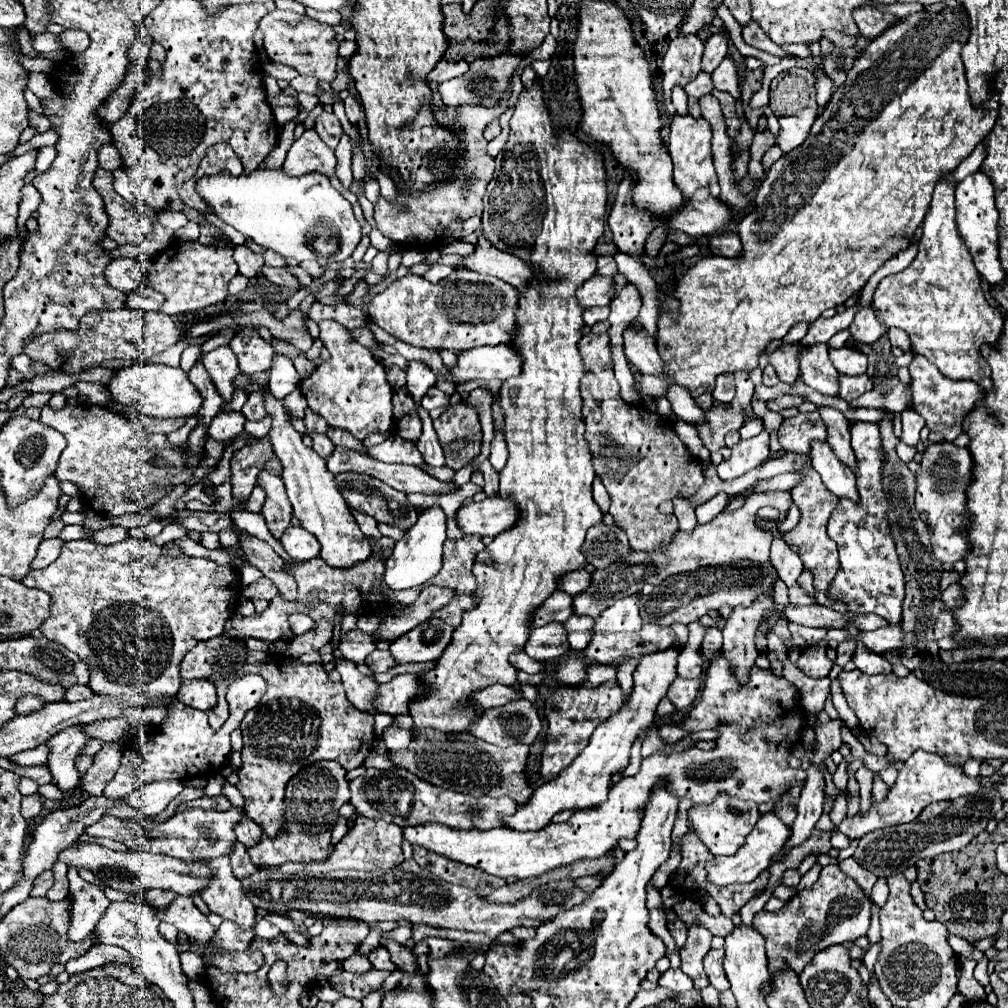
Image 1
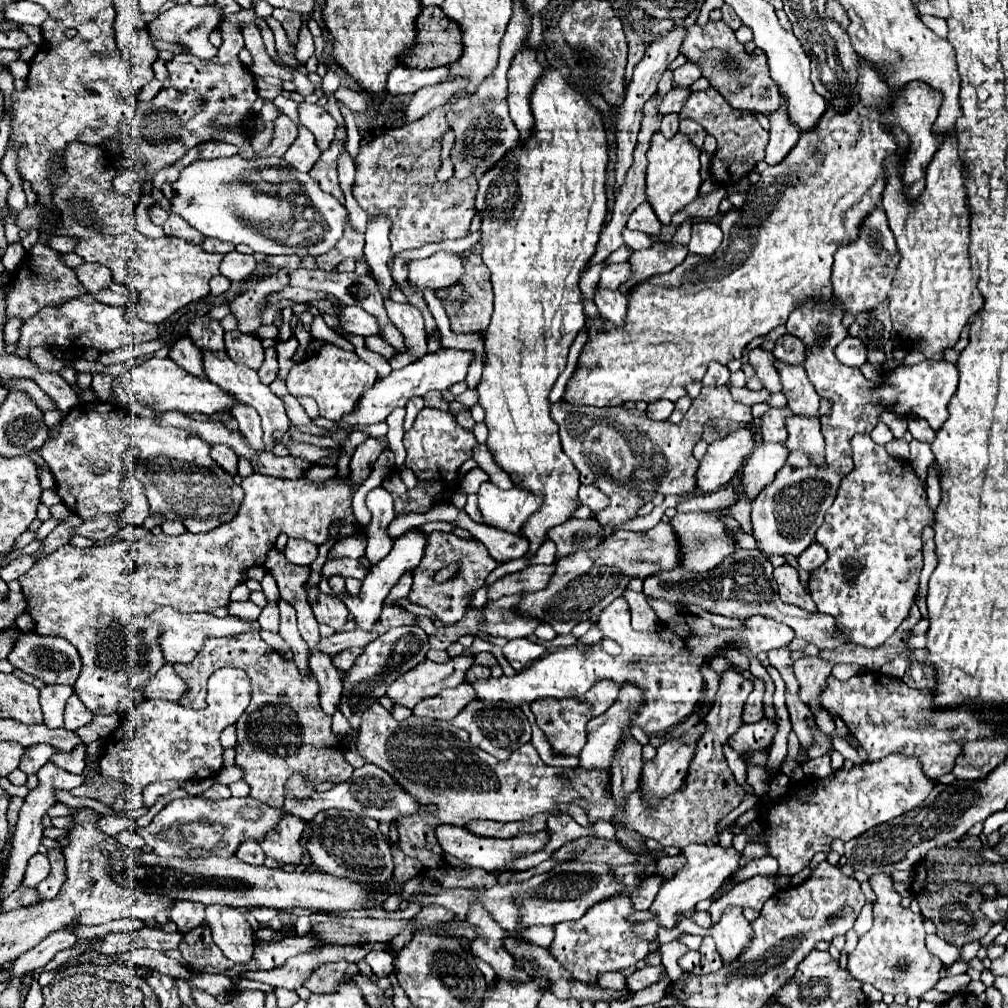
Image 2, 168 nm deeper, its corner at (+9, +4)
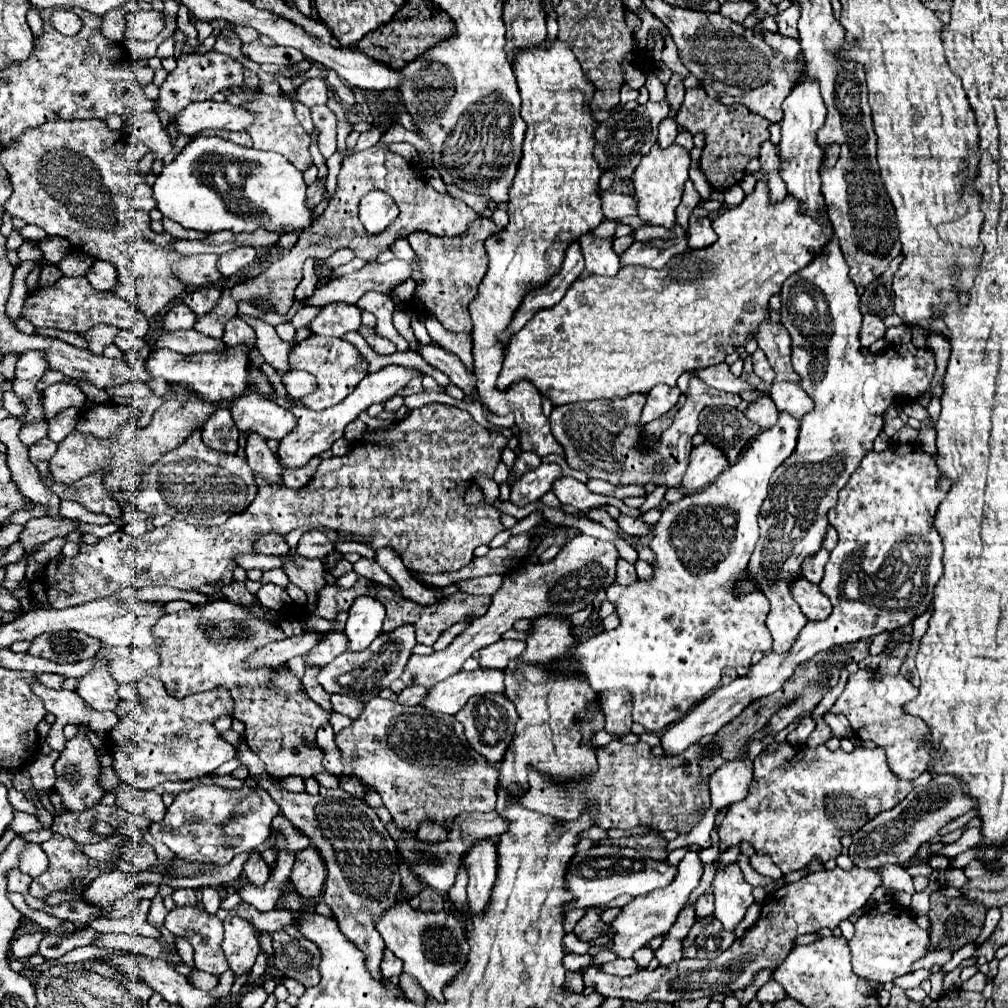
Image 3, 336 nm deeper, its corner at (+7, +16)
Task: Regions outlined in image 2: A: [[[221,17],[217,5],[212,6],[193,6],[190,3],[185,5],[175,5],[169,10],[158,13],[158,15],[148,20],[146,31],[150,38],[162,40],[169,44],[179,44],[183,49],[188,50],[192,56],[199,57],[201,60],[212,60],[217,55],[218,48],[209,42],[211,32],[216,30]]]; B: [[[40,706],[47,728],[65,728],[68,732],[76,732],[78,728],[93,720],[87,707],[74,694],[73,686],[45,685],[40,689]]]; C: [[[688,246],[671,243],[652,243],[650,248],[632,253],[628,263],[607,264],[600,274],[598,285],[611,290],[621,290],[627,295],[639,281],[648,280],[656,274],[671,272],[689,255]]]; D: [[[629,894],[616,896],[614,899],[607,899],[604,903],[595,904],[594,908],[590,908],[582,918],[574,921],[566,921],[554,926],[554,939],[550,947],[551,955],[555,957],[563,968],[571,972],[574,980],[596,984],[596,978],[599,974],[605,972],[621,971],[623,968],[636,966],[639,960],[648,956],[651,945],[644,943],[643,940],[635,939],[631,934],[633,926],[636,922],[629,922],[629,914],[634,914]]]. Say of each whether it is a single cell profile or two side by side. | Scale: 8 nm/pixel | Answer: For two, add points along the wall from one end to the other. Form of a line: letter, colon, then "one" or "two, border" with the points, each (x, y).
A: one
B: two, border (73, 692), (65, 702), (63, 726)
C: two, border (628, 262), (632, 274), (617, 289)
D: one

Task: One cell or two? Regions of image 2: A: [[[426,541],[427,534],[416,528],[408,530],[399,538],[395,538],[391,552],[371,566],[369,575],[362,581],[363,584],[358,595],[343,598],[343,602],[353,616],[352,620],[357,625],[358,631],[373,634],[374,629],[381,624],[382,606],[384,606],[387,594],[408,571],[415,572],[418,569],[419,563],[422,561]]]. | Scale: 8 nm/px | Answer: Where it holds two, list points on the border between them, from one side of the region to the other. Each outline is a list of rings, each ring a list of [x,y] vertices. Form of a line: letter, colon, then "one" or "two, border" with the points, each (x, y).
A: one

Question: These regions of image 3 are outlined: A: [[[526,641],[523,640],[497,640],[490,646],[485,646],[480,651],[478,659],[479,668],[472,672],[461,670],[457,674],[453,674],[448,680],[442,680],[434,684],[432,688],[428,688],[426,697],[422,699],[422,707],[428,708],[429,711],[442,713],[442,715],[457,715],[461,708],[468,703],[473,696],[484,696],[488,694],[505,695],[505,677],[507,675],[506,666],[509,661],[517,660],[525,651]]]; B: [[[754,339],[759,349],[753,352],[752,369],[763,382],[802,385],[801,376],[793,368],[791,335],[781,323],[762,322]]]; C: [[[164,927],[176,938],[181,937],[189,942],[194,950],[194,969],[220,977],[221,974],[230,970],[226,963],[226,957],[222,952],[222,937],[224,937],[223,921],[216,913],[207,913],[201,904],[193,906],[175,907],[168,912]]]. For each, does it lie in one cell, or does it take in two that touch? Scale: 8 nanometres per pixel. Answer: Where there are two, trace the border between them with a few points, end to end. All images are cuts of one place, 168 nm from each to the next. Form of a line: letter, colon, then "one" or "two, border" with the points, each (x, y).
A: two, border (479, 668), (492, 668), (505, 669)
B: two, border (760, 348), (774, 372), (774, 382)
C: one

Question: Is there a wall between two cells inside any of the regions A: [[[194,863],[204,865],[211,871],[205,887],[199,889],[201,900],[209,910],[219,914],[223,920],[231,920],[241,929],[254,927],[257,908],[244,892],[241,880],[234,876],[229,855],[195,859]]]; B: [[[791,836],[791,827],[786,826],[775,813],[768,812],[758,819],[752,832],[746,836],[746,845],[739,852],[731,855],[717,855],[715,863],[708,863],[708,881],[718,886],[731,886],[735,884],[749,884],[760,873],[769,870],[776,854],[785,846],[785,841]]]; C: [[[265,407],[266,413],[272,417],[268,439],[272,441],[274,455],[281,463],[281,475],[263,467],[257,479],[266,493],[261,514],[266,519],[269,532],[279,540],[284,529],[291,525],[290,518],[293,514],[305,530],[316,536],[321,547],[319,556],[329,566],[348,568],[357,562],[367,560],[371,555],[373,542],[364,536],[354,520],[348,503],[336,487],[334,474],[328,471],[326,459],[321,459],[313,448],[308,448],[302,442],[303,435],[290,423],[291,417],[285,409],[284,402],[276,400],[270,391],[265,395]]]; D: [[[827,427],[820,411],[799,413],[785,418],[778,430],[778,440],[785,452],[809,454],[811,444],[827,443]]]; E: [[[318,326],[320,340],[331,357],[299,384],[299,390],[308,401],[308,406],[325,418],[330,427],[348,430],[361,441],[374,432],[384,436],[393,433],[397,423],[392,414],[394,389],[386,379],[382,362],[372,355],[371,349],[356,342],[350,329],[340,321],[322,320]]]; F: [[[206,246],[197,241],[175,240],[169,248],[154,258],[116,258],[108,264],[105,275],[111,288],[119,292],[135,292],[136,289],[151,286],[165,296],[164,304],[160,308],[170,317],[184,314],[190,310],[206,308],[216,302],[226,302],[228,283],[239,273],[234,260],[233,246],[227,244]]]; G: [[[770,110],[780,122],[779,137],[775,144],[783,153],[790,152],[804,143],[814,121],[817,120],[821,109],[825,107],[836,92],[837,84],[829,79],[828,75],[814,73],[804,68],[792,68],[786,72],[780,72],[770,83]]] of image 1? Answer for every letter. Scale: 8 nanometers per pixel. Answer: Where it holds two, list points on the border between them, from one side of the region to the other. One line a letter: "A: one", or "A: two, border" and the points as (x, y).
A: one
B: one
C: two, border (281, 475), (287, 494), (293, 513)
D: one
E: one
F: two, border (154, 258), (147, 268), (147, 284)
G: two, border (815, 73), (816, 101), (821, 108)

